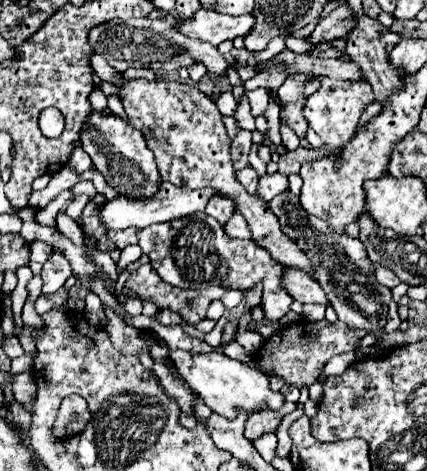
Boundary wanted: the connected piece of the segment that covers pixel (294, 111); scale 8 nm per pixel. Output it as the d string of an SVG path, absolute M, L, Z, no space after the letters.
M283 102L283 110L281 110L281 122L289 124L299 138L303 138L307 132L307 120L301 110L303 110L303 102Z

